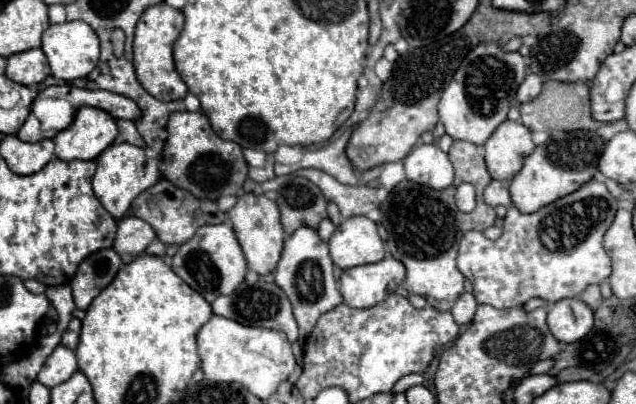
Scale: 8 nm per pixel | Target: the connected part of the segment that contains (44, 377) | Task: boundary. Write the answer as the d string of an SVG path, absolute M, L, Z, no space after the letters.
M57 346L53 350L53 354L45 360L37 380L41 384L45 384L47 388L53 388L61 382L65 382L67 378L71 378L71 374L77 370L77 358L75 358L75 352L65 348L65 346Z

